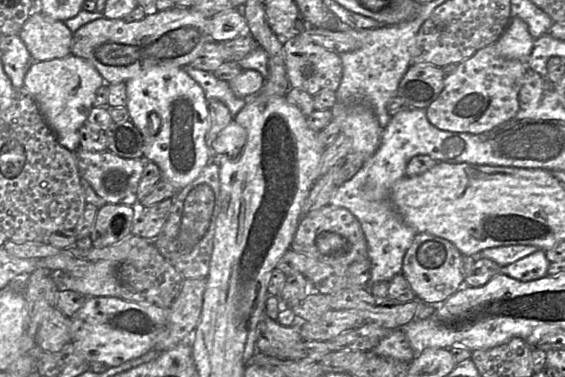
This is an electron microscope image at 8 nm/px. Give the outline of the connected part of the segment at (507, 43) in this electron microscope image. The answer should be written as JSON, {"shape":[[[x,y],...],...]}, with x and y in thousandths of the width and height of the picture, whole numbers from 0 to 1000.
{"shape":[[[904,45],[894,82],[874,117],[887,149],[929,159],[943,133],[945,109],[931,58],[917,45]]]}

